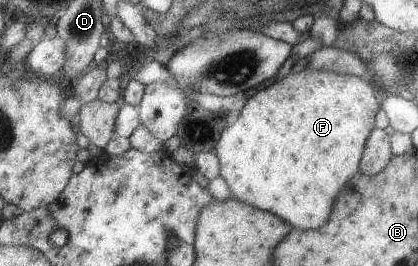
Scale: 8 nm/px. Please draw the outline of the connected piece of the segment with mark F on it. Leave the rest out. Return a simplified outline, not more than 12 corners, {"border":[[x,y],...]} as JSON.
{"border":[[308,67],[214,150],[234,198],[320,229],[361,171],[368,77]]}

